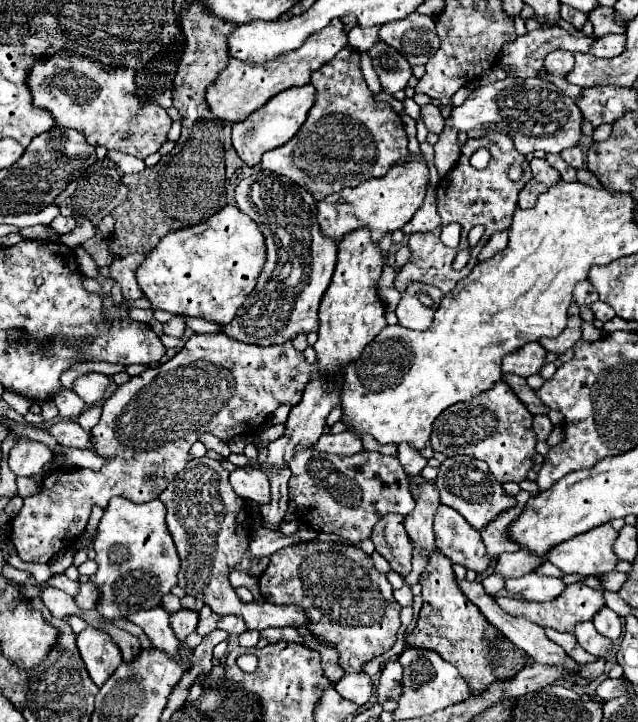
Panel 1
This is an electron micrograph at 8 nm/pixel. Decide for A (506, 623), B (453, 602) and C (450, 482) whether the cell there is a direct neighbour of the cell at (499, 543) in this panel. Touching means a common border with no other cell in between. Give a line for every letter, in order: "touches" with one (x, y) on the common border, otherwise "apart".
A: apart
B: apart
C: touches (497, 517)

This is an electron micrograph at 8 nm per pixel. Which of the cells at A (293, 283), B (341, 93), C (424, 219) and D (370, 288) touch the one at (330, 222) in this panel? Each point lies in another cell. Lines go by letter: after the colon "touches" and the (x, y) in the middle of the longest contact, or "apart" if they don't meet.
A: touches (319, 226)
B: touches (364, 181)
C: touches (419, 208)
D: touches (357, 230)

